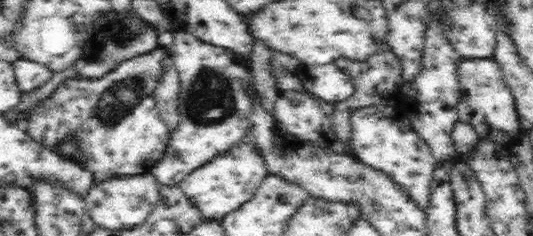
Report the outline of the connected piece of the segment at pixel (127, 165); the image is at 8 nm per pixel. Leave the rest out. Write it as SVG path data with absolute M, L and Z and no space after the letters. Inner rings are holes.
M158 46L148 52L124 59L102 78L68 79L55 90L50 98L32 105L25 112L22 125L32 138L54 151L56 151L56 146L62 144L66 138L73 138L77 142L77 152L79 152L79 157L75 162L79 160L83 168L92 171L96 175L96 183L123 174L148 173L164 156L169 142L168 129L156 106L154 88L158 86L158 82L162 81L162 76L171 65L170 50Z

